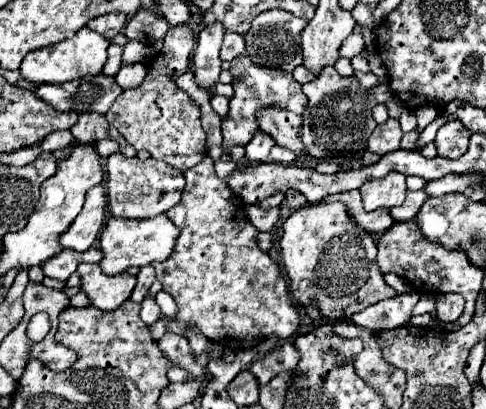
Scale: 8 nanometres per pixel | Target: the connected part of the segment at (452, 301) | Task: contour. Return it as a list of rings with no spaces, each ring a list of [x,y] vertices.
[[[440,294],[436,298],[436,314],[442,322],[456,322],[464,310],[460,294]]]

